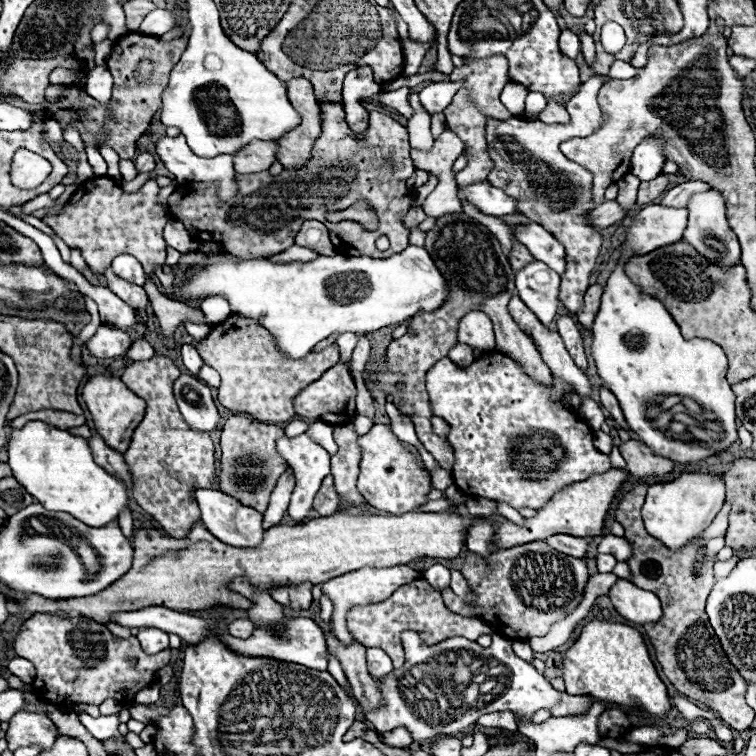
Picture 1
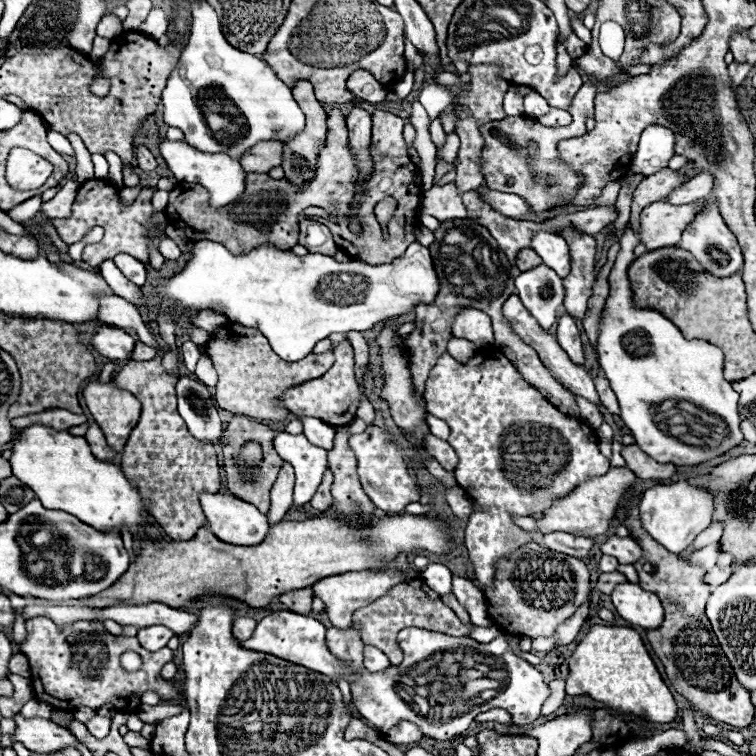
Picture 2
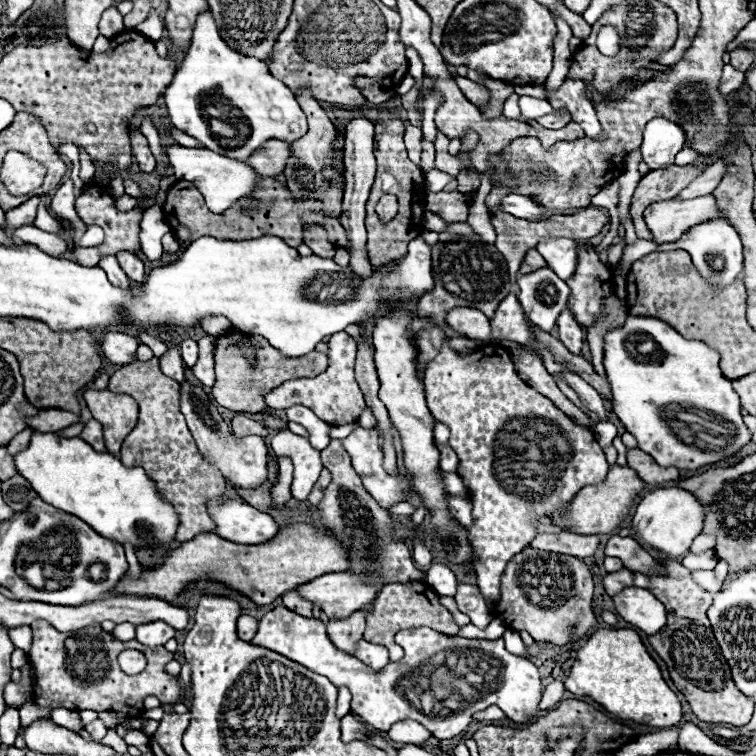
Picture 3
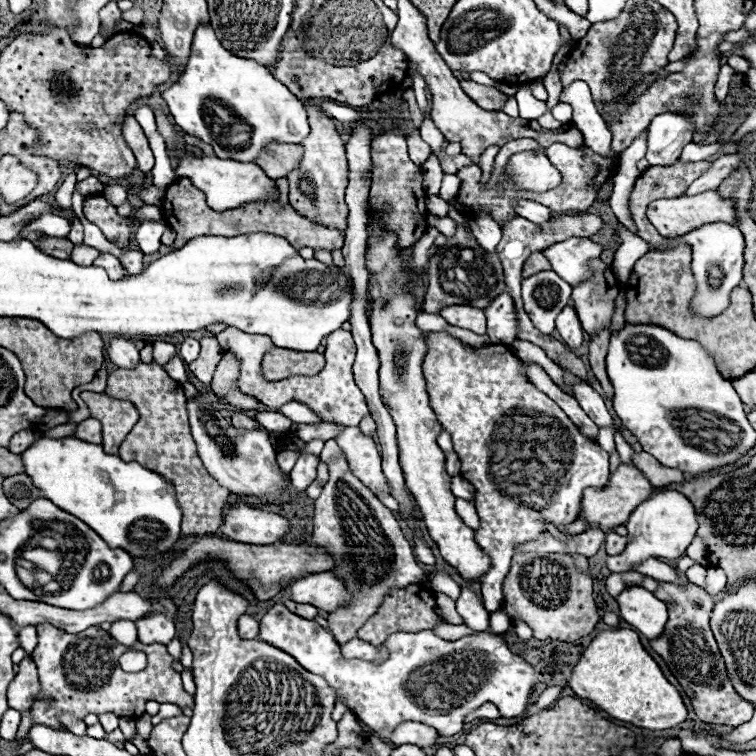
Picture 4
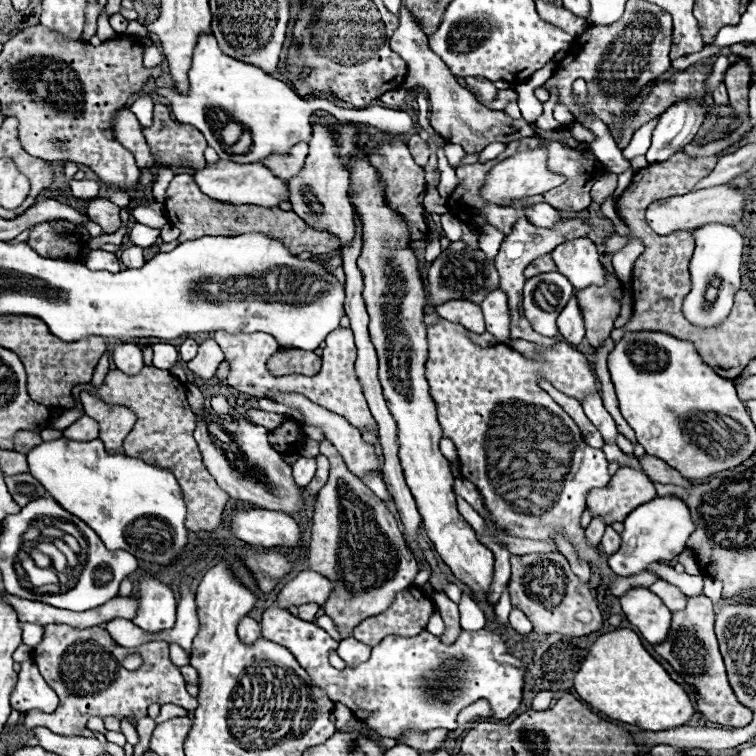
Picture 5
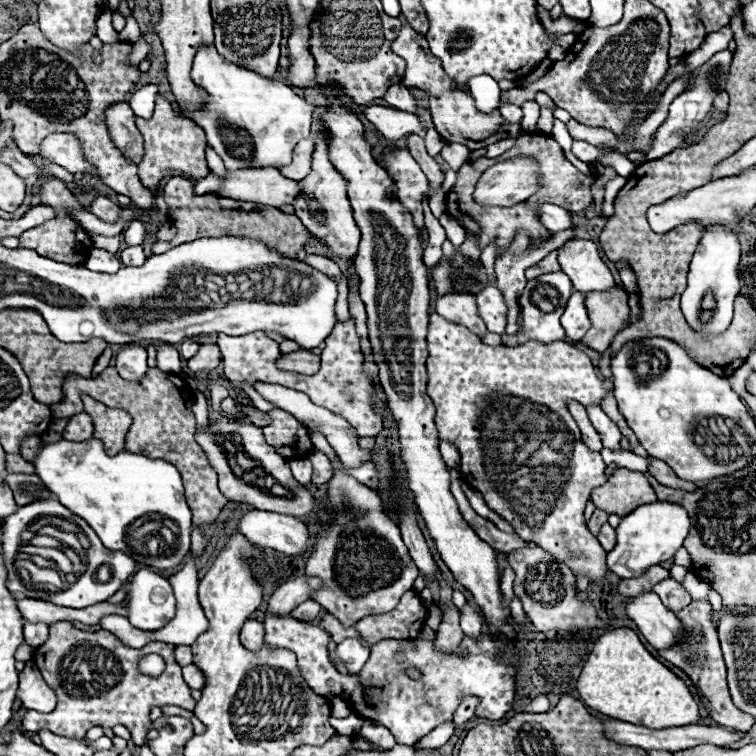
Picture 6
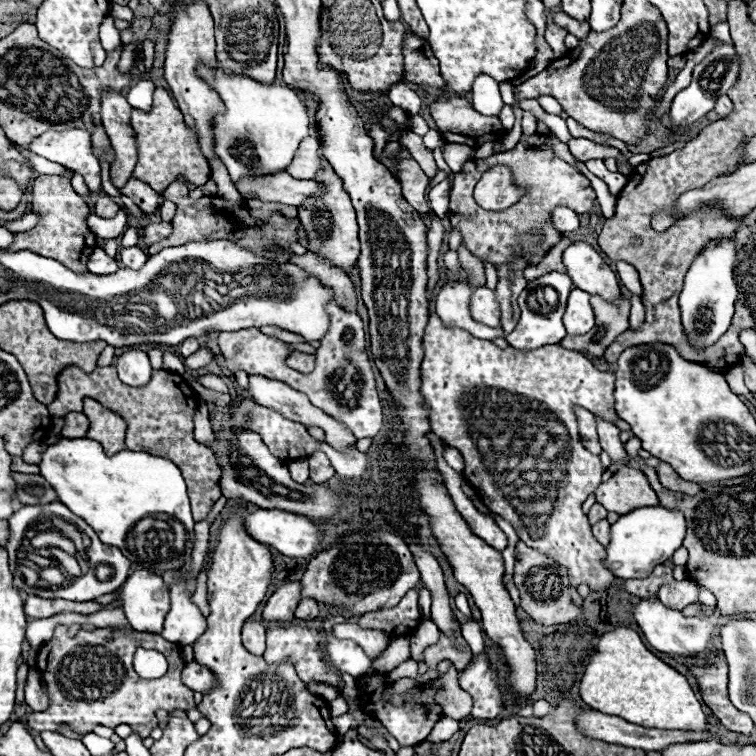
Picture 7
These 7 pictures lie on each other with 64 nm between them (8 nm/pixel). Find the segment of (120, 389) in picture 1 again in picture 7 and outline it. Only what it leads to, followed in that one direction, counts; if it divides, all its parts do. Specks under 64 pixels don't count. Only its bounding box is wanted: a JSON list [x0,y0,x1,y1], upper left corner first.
[82,398,126,456]

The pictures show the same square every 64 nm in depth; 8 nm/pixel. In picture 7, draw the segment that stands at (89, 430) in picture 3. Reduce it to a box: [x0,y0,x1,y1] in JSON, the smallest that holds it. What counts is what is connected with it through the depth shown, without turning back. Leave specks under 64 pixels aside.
[62,412,88,438]

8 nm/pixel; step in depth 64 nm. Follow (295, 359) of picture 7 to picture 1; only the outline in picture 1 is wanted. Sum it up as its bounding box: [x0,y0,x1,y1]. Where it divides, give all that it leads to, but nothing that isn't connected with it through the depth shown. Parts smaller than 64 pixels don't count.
[182,316,340,422]

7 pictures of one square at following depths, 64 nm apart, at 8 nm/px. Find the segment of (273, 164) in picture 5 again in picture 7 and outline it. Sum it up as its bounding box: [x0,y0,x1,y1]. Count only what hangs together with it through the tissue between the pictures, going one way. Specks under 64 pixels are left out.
[286,136,322,180]

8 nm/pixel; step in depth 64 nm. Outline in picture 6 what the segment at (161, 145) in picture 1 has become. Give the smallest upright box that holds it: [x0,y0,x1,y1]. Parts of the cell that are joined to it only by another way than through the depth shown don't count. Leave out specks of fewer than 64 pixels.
[196,168,302,206]

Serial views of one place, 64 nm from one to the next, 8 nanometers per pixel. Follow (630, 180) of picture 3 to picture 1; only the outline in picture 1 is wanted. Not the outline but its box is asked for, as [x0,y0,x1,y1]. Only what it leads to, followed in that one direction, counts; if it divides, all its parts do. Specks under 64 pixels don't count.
[592,242,738,464]

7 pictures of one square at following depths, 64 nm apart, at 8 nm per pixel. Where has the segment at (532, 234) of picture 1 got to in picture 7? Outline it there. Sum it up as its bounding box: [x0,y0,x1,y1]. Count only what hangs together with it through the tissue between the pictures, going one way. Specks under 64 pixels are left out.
[562,242,620,302]

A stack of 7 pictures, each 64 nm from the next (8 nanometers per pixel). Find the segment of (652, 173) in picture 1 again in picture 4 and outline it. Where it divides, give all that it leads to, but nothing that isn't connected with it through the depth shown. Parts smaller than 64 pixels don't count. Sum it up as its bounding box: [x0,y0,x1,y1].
[646,112,694,166]

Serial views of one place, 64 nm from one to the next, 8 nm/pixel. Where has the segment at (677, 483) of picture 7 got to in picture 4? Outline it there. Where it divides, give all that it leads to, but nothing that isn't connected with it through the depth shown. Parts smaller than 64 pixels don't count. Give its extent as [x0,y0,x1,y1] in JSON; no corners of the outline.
[632,452,684,486]

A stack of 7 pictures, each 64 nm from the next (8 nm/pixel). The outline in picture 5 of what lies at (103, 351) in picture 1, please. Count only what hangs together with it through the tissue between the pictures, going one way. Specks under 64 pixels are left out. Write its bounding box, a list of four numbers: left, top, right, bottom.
[112,344,144,376]

